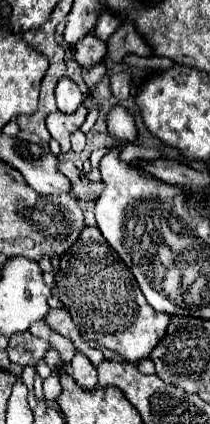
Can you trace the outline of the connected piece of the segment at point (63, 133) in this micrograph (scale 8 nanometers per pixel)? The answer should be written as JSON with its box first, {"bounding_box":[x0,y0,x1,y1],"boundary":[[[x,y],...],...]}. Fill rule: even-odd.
{"bounding_box":[46,106,88,154],"boundary":[[[80,106],[80,112],[76,112],[74,116],[64,116],[62,112],[54,112],[52,116],[48,116],[46,128],[52,134],[52,138],[60,144],[62,154],[66,154],[70,150],[70,134],[82,126],[86,114],[88,114],[86,108]]]}

